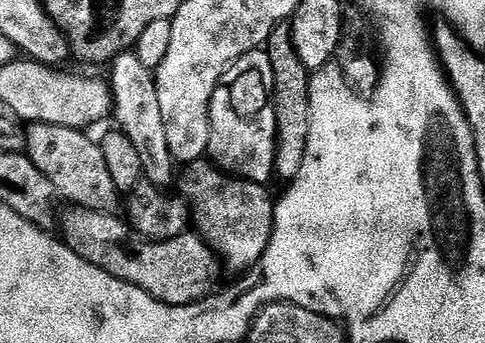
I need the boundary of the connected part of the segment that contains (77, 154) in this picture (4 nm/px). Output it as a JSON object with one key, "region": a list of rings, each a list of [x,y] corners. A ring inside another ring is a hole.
{"region":[[[29,123],[27,124],[26,130],[28,132],[23,132],[22,135],[22,147],[26,152],[27,157],[30,161],[34,161],[34,165],[38,165],[38,169],[42,169],[42,173],[46,176],[46,178],[50,181],[50,185],[55,189],[57,196],[62,200],[67,201],[71,206],[74,207],[85,207],[86,209],[94,209],[95,211],[107,211],[109,213],[115,212],[116,207],[116,198],[118,198],[118,192],[116,190],[116,186],[114,185],[114,181],[110,178],[110,173],[106,170],[106,159],[102,157],[102,149],[100,148],[99,142],[94,138],[91,139],[91,134],[85,133],[83,130],[77,129],[75,127],[63,127],[62,125],[50,125],[49,123]]]}

